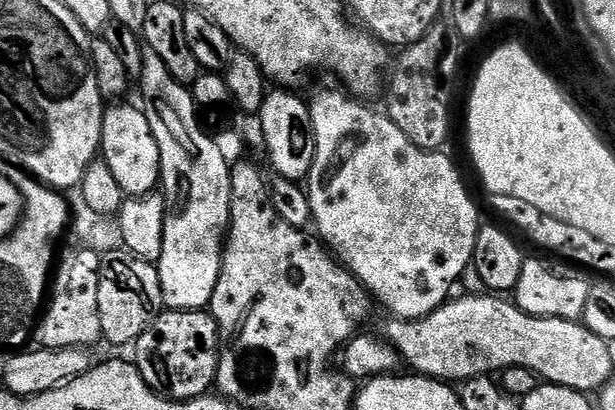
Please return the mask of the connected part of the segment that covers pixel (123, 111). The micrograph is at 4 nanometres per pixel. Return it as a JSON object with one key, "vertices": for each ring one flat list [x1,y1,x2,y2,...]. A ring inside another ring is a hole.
{"vertices":[[138,105,111,106,102,111,99,119,99,154,117,182,117,188,127,198,139,198,159,186,159,149]]}

